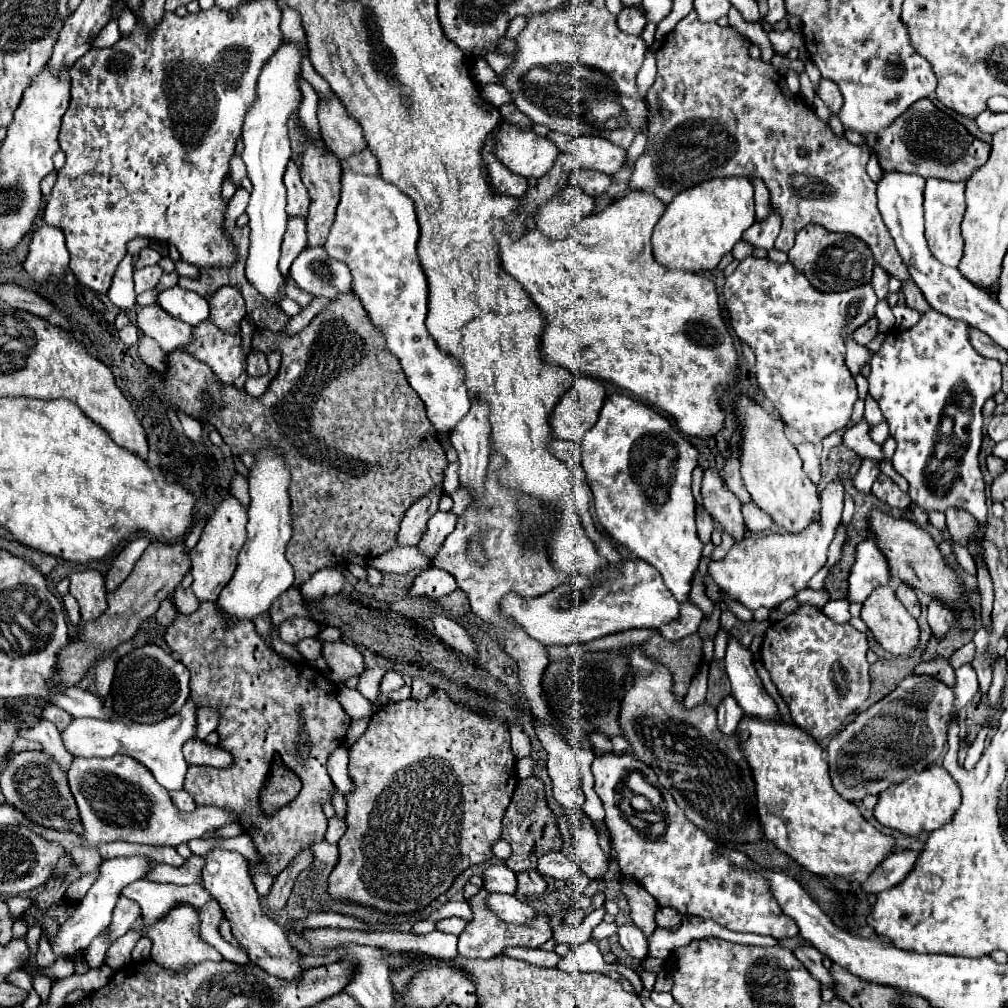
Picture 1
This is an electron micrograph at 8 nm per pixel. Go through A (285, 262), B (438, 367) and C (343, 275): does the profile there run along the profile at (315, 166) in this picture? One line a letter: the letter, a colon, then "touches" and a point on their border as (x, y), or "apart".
A: touches (306, 232)
B: touches (336, 206)
C: touches (315, 246)

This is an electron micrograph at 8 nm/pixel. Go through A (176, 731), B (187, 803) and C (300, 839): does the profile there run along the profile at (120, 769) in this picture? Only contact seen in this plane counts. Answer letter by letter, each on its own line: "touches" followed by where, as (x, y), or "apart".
A: touches (134, 760)
B: touches (177, 806)
C: touches (220, 808)

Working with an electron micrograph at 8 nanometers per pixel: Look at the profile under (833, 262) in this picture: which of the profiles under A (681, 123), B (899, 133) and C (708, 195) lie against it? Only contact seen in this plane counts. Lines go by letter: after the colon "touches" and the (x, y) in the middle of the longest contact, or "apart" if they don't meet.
A: touches (834, 232)
B: apart
C: apart

